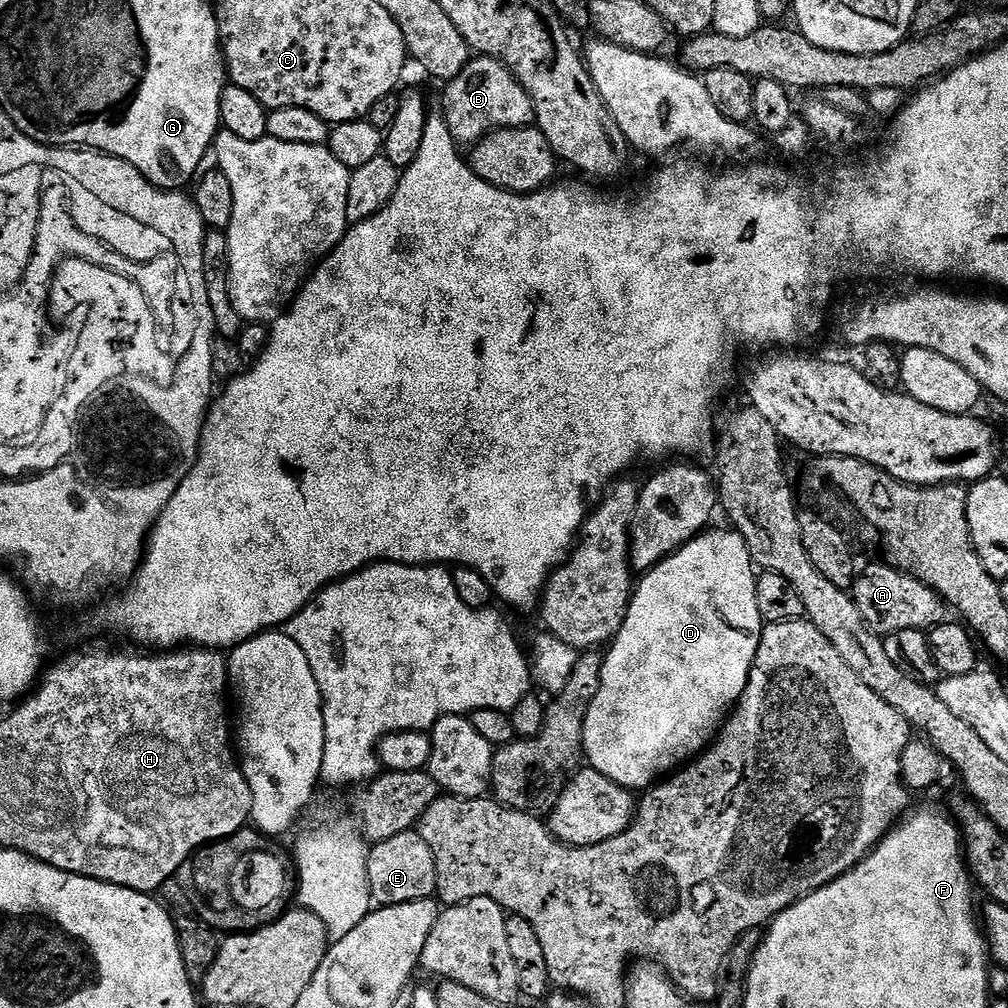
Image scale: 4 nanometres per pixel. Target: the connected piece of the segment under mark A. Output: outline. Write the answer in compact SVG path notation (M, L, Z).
M891 563L872 564L859 569L850 589L852 601L858 606L865 624L876 634L898 630L927 630L945 623L946 605L930 586Z

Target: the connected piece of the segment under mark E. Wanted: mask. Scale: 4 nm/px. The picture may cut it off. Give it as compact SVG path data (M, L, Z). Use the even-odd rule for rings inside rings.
M416 830L373 843L368 853L368 877L372 899L380 906L418 902L436 896L434 854L430 854L430 846L426 846Z

